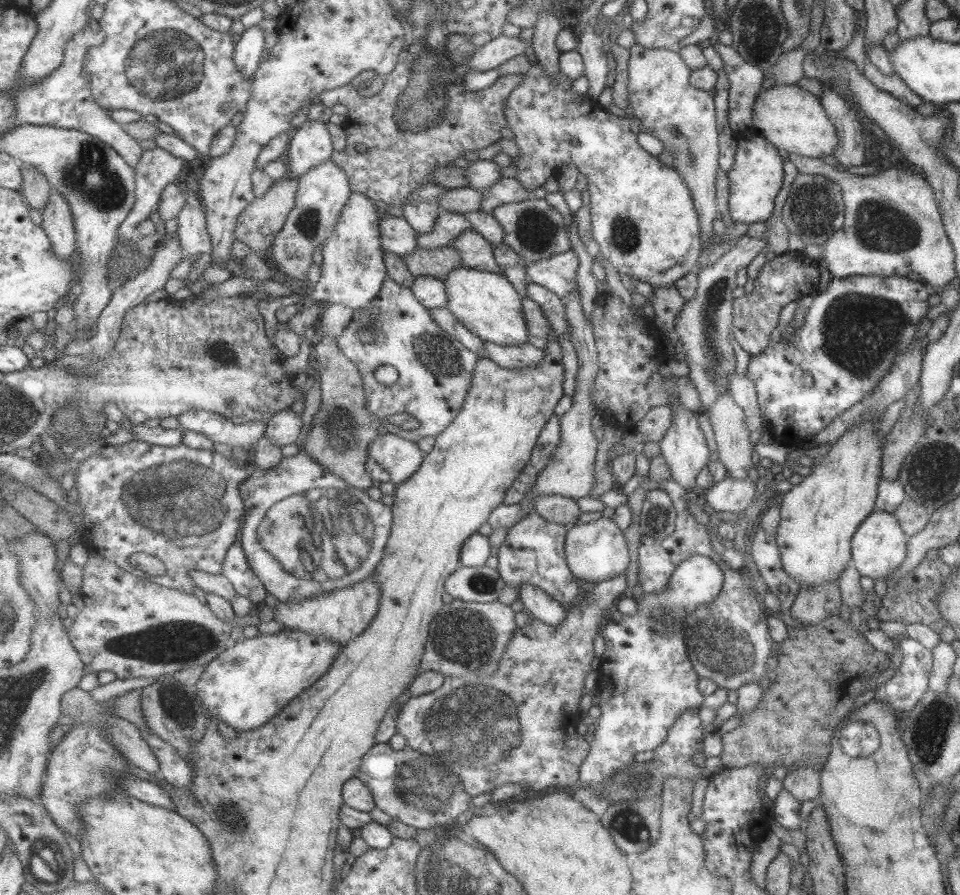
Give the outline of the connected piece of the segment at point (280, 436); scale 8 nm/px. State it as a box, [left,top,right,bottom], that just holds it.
[265,409,303,447]

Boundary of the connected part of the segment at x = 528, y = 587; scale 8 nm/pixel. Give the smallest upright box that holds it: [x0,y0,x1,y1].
[518,584,568,626]

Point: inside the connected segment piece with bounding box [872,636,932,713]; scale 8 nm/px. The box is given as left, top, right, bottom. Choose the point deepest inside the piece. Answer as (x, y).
(910, 681)

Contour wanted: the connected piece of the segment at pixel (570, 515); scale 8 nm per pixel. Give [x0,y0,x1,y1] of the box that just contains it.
[535,494,581,526]

